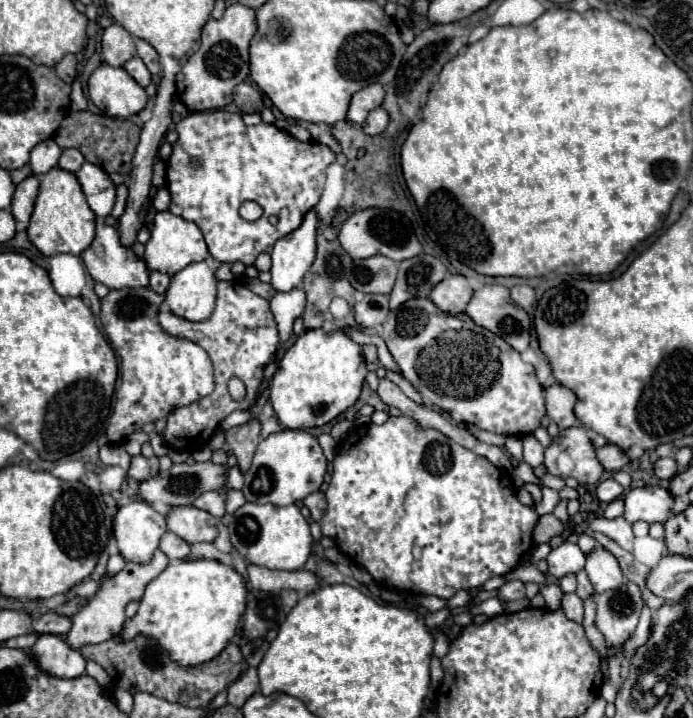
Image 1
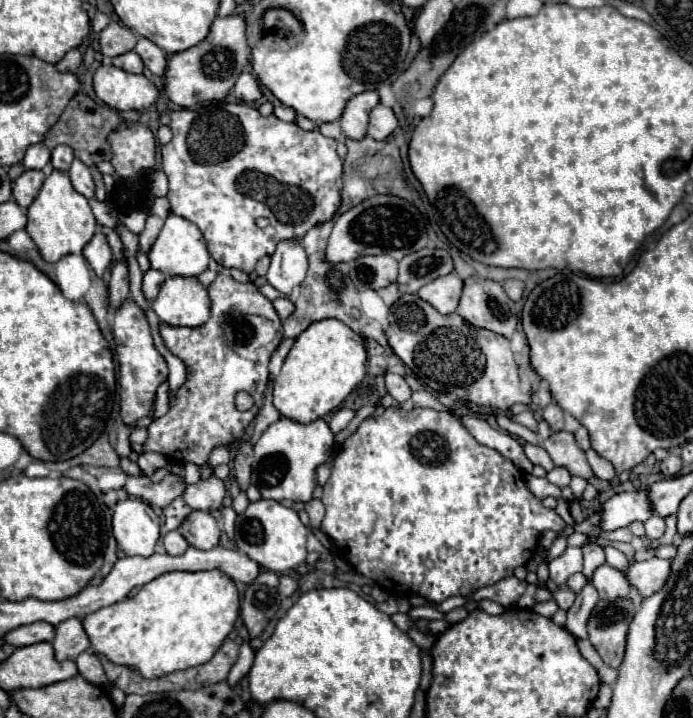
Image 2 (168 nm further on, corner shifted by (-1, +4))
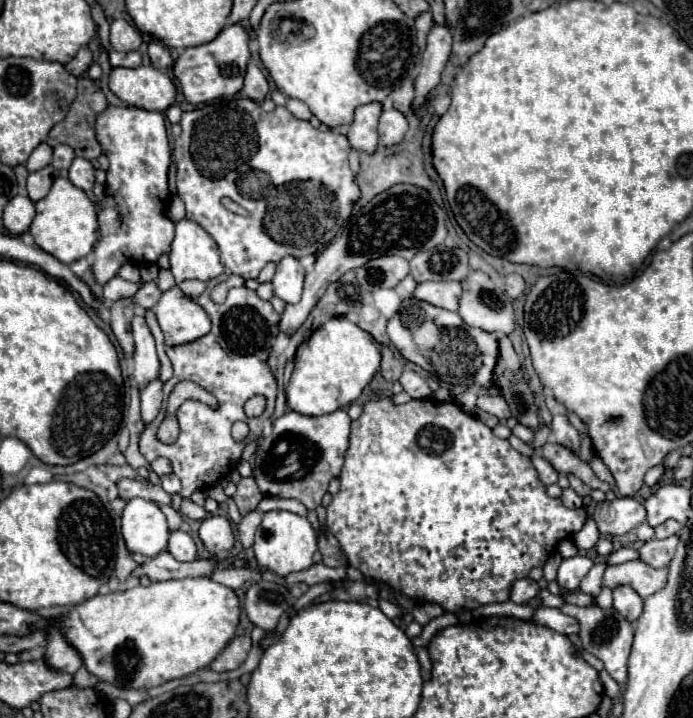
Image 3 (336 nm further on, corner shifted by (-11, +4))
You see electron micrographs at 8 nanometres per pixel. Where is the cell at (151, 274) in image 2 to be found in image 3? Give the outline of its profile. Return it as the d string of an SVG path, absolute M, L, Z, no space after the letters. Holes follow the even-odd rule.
M149 281L149 283L143 283L141 285L141 289L135 293L135 303L137 305L141 305L143 309L151 309L157 301L159 301L159 297L163 295L163 291L159 289L159 285L155 283L155 281Z

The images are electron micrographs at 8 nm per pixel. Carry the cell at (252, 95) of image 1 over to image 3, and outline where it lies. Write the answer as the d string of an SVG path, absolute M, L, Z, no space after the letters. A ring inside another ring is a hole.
M249 65L247 67L247 75L245 75L245 87L243 87L243 95L261 103L269 93L269 83L267 77L263 75L263 71L257 65Z

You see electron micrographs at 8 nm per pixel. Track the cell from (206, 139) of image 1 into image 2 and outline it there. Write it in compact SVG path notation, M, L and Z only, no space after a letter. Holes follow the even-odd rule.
M213 101L213 103L207 103L207 105L199 105L195 109L179 109L179 111L173 111L171 113L171 131L173 131L173 139L161 147L161 155L163 155L163 171L169 179L169 203L171 203L171 211L179 217L185 217L187 221L195 223L203 237L205 237L205 243L207 243L207 249L209 249L209 255L223 267L235 267L243 273L253 273L255 271L255 265L261 257L265 255L271 255L277 247L279 241L293 241L293 239L303 239L305 233L315 227L315 225L323 225L327 223L339 209L341 205L341 167L343 167L343 161L339 159L335 147L337 147L337 141L331 139L331 137L325 137L321 135L319 131L303 131L301 127L297 127L295 123L285 123L281 119L277 119L275 115L259 115L259 111L251 105L245 105L245 103L225 103L225 101ZM257 217L267 217L269 219L269 225L265 229L259 229L255 225L255 219Z

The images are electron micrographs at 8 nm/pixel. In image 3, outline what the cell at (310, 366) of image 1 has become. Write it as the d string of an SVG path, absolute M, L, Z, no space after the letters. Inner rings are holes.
M347 319L325 321L295 353L295 369L287 385L287 405L309 417L333 413L353 403L363 387L373 379L381 363L375 339Z

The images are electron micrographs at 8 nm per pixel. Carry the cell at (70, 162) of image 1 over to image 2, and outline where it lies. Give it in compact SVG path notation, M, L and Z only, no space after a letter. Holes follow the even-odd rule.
M57 145L53 151L51 151L51 165L57 169L57 171L67 171L71 161L73 161L73 149L69 149L69 145Z

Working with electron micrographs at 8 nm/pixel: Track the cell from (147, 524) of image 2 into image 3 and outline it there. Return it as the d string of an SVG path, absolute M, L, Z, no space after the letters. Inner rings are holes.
M131 499L121 515L121 533L131 553L155 557L167 549L169 527L163 511L153 501Z

